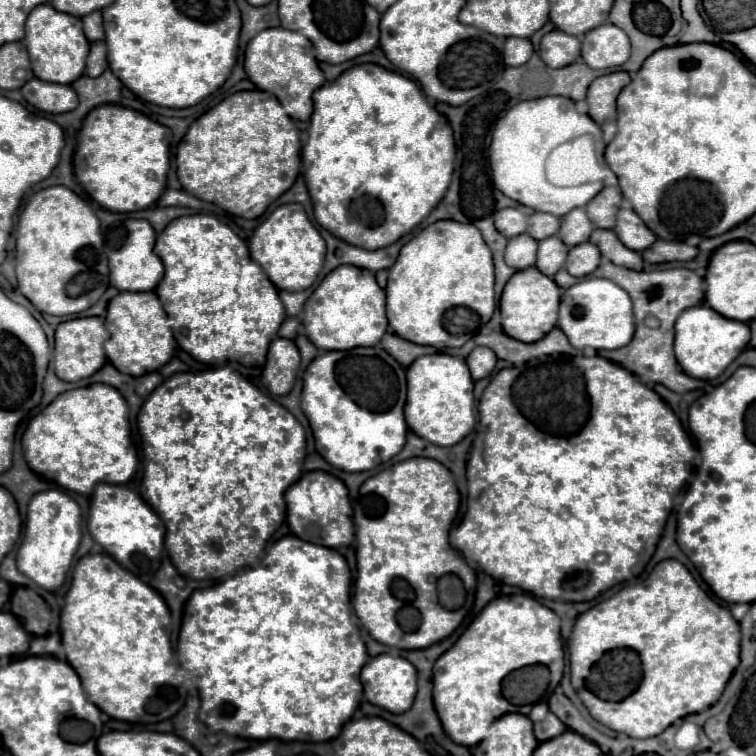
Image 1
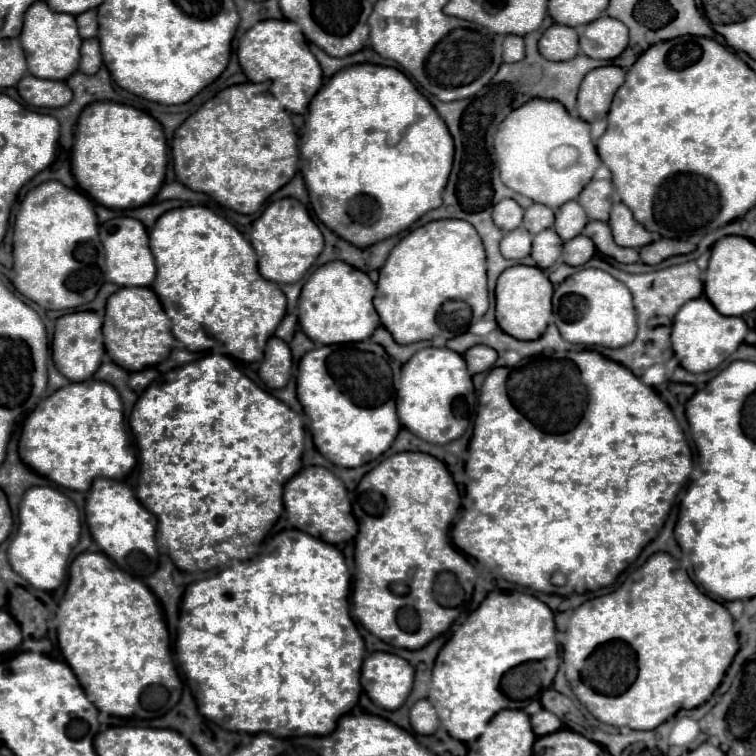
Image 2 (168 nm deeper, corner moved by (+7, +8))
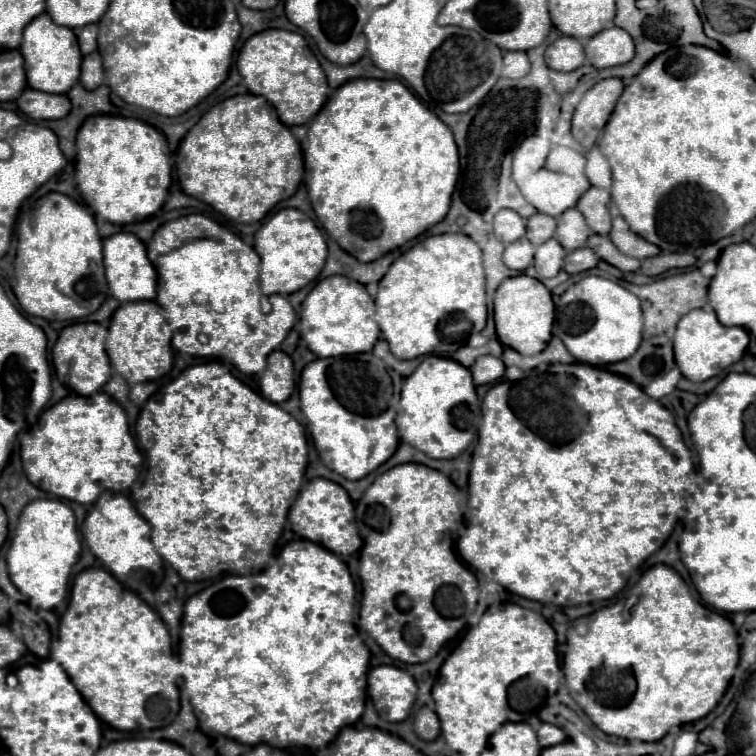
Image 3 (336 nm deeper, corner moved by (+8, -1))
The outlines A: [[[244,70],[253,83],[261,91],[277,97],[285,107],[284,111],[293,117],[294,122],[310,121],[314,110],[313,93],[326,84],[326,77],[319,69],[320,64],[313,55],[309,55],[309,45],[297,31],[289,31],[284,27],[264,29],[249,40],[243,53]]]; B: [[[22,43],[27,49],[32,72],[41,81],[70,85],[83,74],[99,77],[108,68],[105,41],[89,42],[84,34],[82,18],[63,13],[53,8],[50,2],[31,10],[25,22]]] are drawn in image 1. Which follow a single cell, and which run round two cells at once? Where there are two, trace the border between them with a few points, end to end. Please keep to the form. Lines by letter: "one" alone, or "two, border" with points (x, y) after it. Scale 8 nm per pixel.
A: one
B: two, border (90, 42), (85, 59), (85, 73)

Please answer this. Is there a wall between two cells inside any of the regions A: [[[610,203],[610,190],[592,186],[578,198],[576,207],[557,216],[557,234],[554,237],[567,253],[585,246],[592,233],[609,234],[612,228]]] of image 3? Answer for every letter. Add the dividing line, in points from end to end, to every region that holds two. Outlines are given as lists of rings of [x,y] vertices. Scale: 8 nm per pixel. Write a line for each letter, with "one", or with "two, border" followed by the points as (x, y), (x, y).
A: two, border (576, 207), (586, 221), (591, 233)

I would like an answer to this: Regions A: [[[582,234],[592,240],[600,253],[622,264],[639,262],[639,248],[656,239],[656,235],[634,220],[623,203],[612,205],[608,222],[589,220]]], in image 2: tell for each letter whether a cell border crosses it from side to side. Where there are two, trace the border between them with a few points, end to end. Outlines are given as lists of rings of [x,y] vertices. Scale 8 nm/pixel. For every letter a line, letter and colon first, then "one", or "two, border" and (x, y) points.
A: two, border (608, 222), (607, 225), (613, 240), (617, 244), (633, 247), (638, 250)

